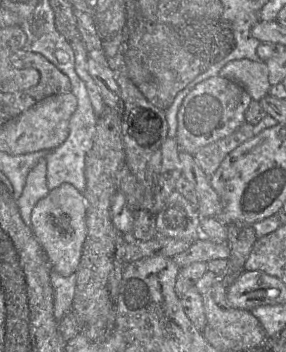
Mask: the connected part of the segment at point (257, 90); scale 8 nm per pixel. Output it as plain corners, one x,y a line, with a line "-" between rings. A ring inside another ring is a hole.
248,59
235,60
225,65
219,76
242,85
251,98
260,101
269,94
269,71
263,61
254,62

